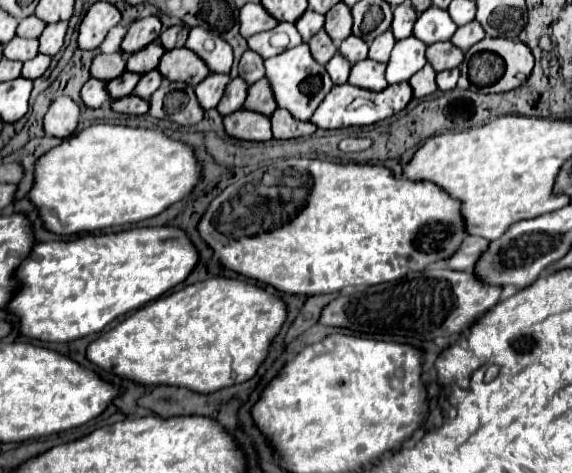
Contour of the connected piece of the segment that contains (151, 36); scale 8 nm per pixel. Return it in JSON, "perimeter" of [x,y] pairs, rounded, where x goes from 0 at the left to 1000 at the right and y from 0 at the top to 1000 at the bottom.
{"perimeter":[[[259,34],[259,38],[238,42],[238,47],[224,59],[224,68],[220,68],[220,76],[217,76],[213,93],[210,93],[210,110],[217,110],[217,114],[234,114],[234,110],[248,106],[248,101],[259,97],[262,89],[276,85],[280,59],[283,59],[283,51],[280,51],[280,42],[276,42],[273,34]]]}

